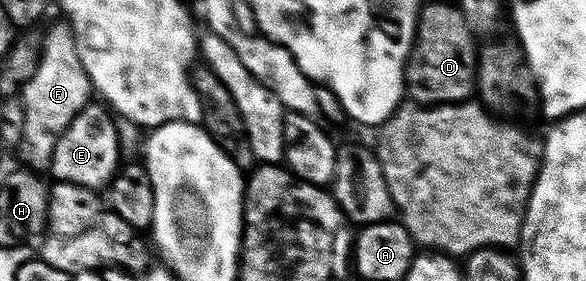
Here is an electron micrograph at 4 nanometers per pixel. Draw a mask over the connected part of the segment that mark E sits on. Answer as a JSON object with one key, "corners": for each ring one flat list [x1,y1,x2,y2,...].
{"corners":[[91,103,80,110,76,119,62,134,52,151,48,172,54,181,76,183,95,191,101,185,109,186,119,172,118,165,118,129,114,126,115,118,111,110,102,103]]}

